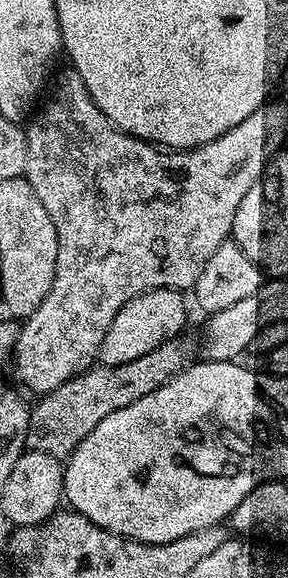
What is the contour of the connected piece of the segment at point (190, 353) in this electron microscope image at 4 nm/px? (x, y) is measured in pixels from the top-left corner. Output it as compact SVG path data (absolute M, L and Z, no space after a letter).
M182 334L163 342L151 354L143 354L135 362L127 362L119 366L94 366L72 376L63 386L44 393L36 405L32 405L29 414L29 433L25 436L26 449L43 454L51 454L58 458L67 458L115 410L123 410L123 406L131 406L143 394L151 394L159 386L166 384L172 376L179 375L195 360L195 344Z

